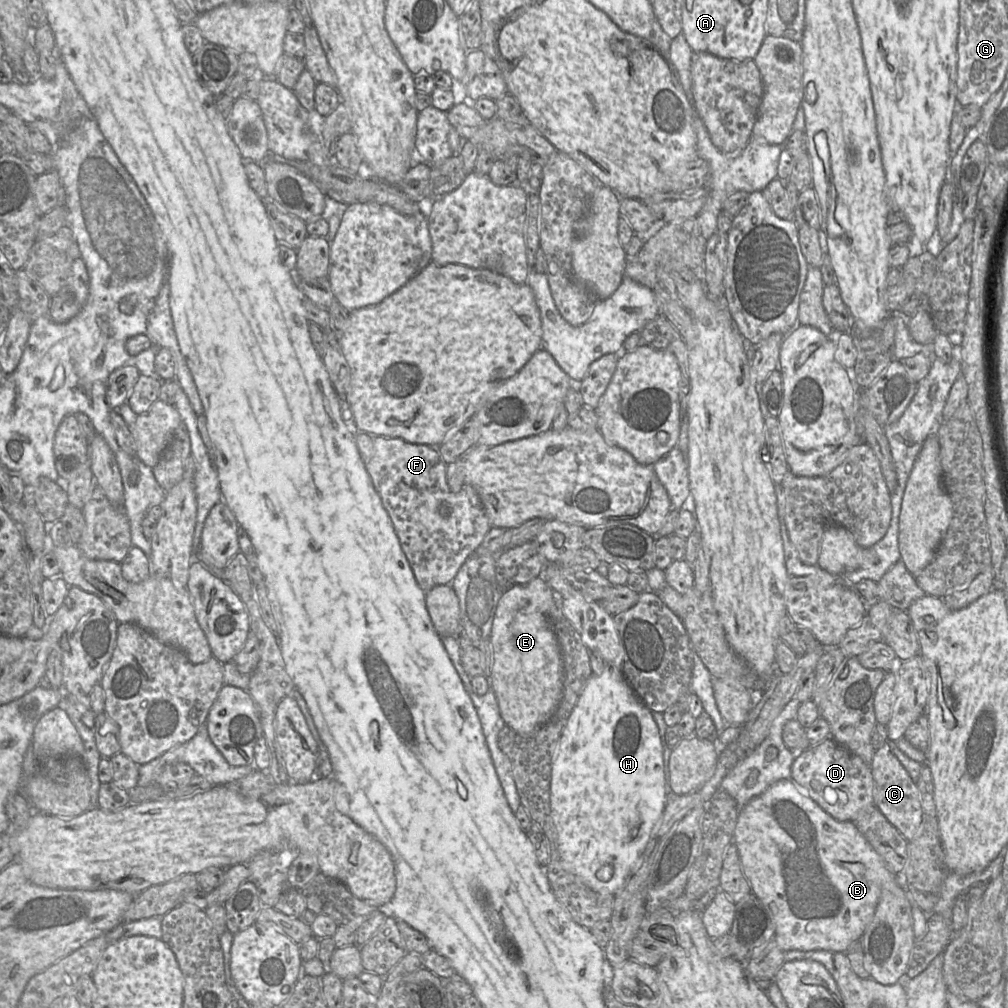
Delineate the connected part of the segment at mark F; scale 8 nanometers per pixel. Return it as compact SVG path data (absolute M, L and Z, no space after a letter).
M365 432L356 433L355 440L366 471L390 517L418 585L427 592L437 585L450 584L492 527L477 492L468 484L464 484L457 493L450 491L446 479L446 463L440 457L437 447Z

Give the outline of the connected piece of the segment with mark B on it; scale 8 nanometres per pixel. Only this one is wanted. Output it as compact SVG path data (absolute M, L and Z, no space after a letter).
M791 778L773 783L762 794L740 807L733 843L737 847L744 875L750 883L751 893L755 894L766 907L775 927L773 939L784 952L790 950L845 952L853 941L863 936L874 916L885 884L890 884L891 881L901 883L901 876L897 876L886 866L883 859L859 832L853 821L838 821L831 817L807 796L804 788L793 783Z

